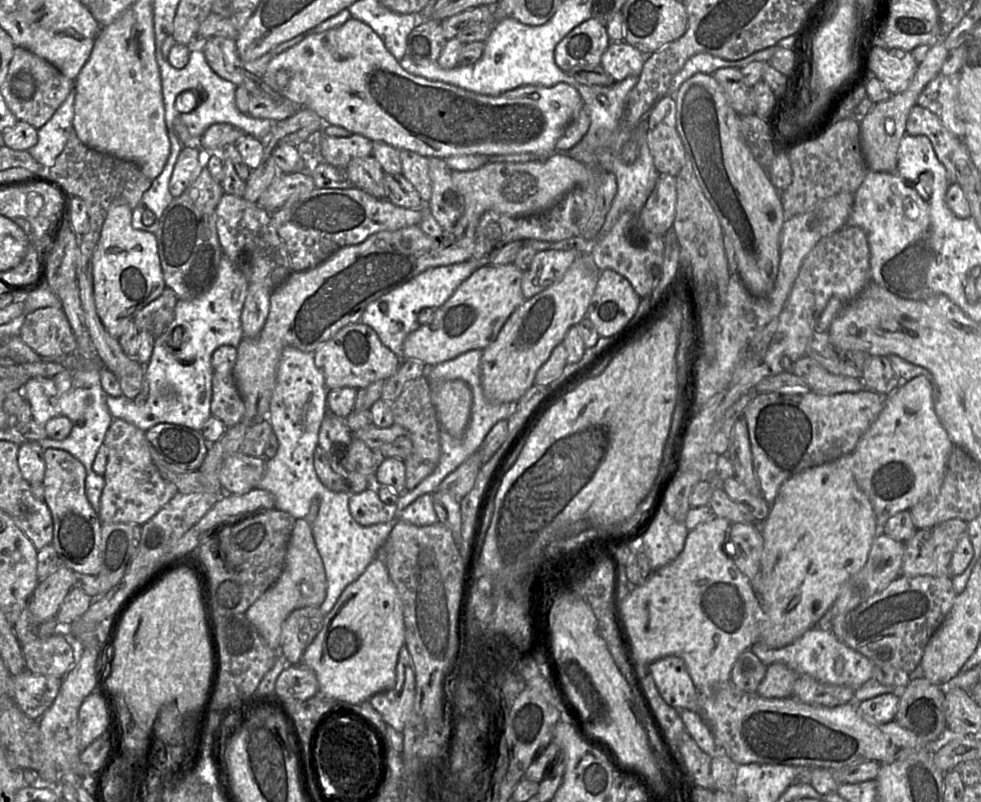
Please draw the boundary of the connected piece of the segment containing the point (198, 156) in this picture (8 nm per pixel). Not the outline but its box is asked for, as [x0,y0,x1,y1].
[169,147,204,197]

